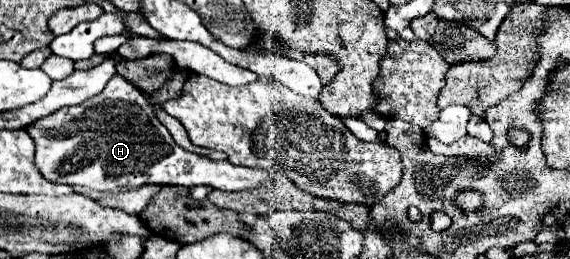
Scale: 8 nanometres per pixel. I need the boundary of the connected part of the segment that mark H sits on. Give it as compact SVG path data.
M114 75L106 85L106 89L96 97L74 107L62 107L56 113L28 125L26 131L36 141L34 161L42 177L52 183L64 183L70 187L88 187L96 191L120 191L120 189L134 189L142 185L184 185L184 187L210 185L222 191L242 191L242 189L254 189L260 183L268 181L270 177L270 171L266 169L248 169L248 167L232 165L230 161L212 161L208 157L178 147L172 135L168 133L168 129L156 119L146 97L120 75Z

